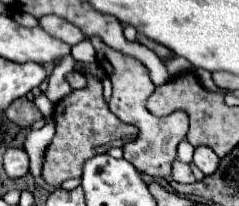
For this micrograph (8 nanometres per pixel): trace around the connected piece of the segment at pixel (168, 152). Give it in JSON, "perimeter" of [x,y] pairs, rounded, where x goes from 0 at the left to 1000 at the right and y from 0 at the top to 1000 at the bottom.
{"perimeter":[[[385,184],[377,194],[393,243],[402,243],[402,291],[410,311],[444,340],[444,359],[469,388],[469,485],[460,485],[460,534],[527,602],[569,612],[586,641],[569,660],[561,689],[519,699],[519,767],[536,786],[552,786],[569,806],[577,835],[594,845],[628,845],[644,864],[695,864],[720,845],[720,786],[736,777],[736,709],[753,680],[778,670],[787,641],[787,563],[770,563],[770,544],[720,544],[711,563],[644,563],[619,524],[611,524],[611,485],[636,466],[636,437],[653,427],[619,369],[619,330],[577,301],[552,272],[527,272],[460,223],[444,223],[418,184]]]}

